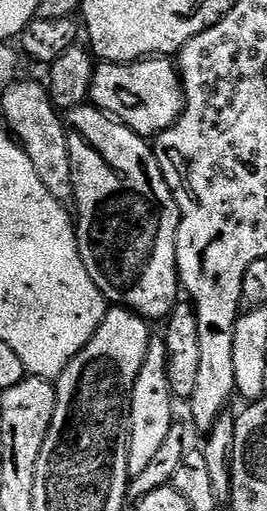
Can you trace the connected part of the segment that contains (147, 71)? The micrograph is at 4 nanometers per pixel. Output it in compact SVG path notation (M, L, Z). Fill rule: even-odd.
M165 55L127 63L101 61L93 71L89 101L139 136L153 139L164 129L170 129L181 116L181 74L176 64Z

